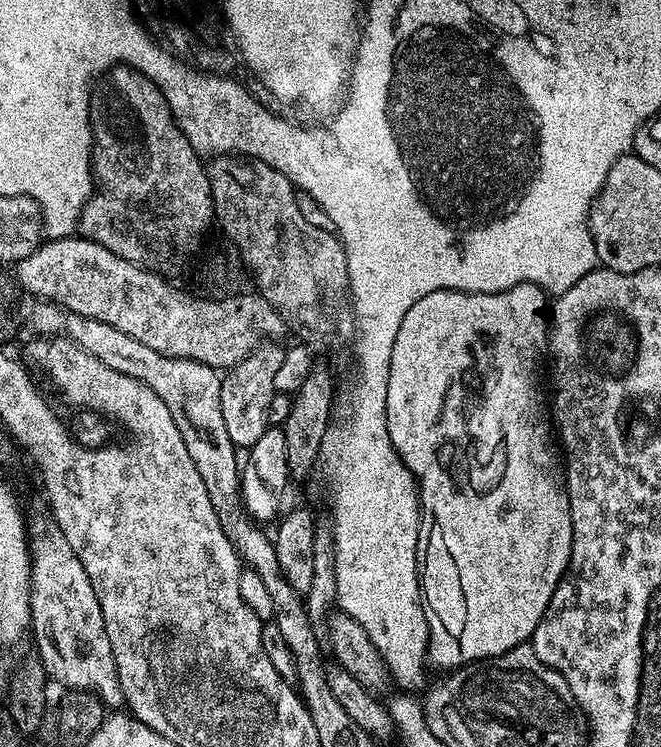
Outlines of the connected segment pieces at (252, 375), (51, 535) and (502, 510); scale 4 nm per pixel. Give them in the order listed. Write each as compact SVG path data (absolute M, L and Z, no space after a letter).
M276 342L261 344L221 379L222 419L226 421L226 431L229 432L237 449L250 449L270 427L268 407L278 395L274 386L274 374L278 374L278 370L282 370L286 362L286 356L278 345Z
M51 515L36 516L27 521L28 550L32 553L32 589L30 590L30 629L31 639L36 644L35 655L38 657L47 675L57 680L68 690L92 692L109 709L116 710L125 703L122 682L118 678L118 666L114 662L114 650L110 650L110 638L106 635L106 622L102 618L102 606L98 606L98 594L90 586L86 566L78 562L78 554L70 550L62 530L56 525Z
M519 284L504 292L455 292L449 288L439 288L418 298L418 302L406 310L398 338L394 338L396 360L390 358L390 382L386 386L386 426L390 430L390 442L394 450L415 476L420 494L420 537L416 558L422 603L430 617L426 660L436 668L455 670L464 664L489 660L517 648L519 644L529 643L570 562L572 511L568 501L566 468L554 439L554 421L546 403L546 392L540 389L540 359L545 359L548 346L549 308L546 293L537 284Z

